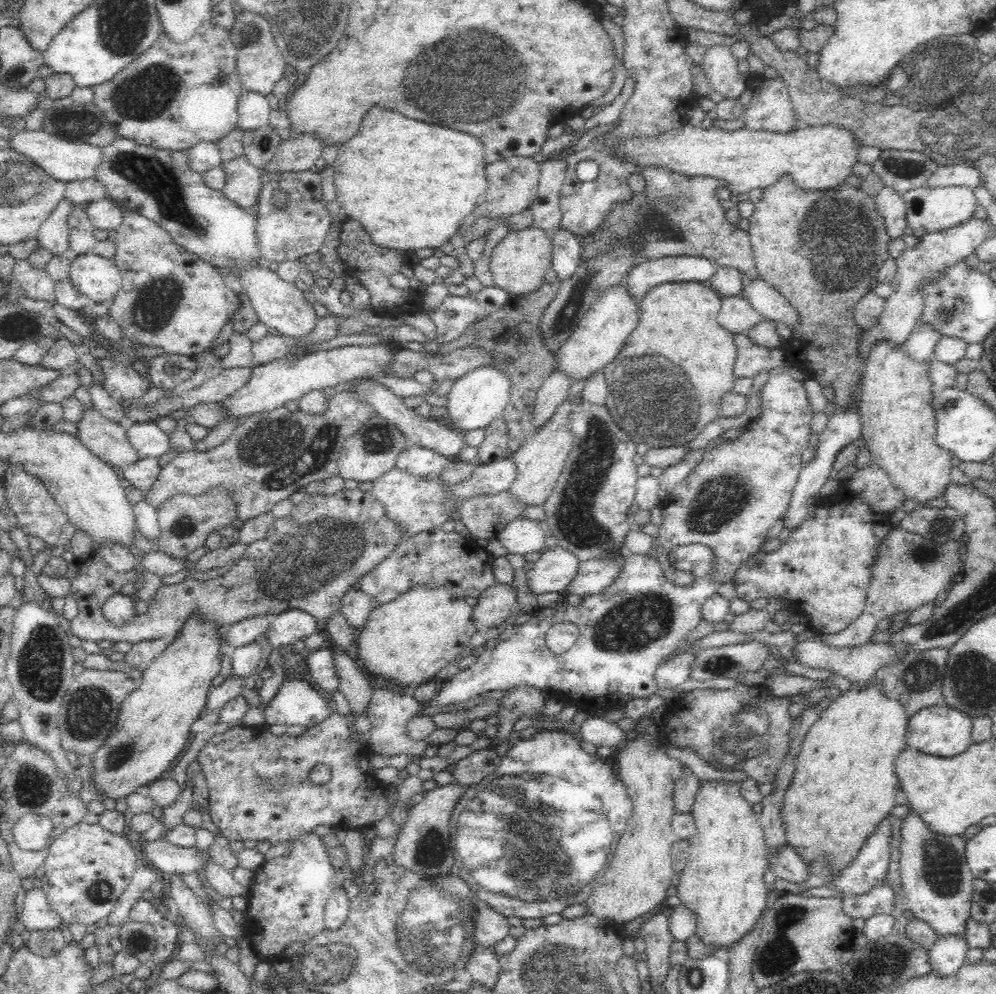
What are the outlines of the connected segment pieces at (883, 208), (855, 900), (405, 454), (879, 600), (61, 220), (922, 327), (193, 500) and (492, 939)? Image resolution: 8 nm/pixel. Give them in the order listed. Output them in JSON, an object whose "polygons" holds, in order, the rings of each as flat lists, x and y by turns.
{"polygons":[[[884,186,874,196,874,202,876,203,878,213,884,217,888,236,891,239,904,236,906,215,902,195,898,194,893,188]],[[882,883,866,894,844,896,842,907,843,912,853,920,866,920,875,915,891,915,896,900,892,886]],[[419,445,408,446,398,454,395,467,412,476,440,476,442,468,448,464,449,458,442,457,435,450]],[[893,526,893,529,891,532,886,535,882,540,879,540,878,542,878,548,876,548,876,562,874,562,874,566,872,566,872,576,870,576,870,582,868,582,868,590,867,590,867,600,865,604,865,609,862,611,862,614,858,616,856,620,853,620,848,627,846,627,844,630,841,630,840,632,837,632,836,634,825,634,821,635,822,643,825,643,826,645,830,647,834,647,836,649,844,649,844,648,855,648,858,646,863,646,864,644,867,644,869,641,871,641,871,636,874,634,874,631,876,630,876,625,880,620,884,620,884,618,892,617,894,614,897,614,898,612,906,612,907,610,913,611,915,608,918,608,920,606,924,606,924,604,931,603,935,600,935,598,942,592,942,590,946,590,952,582,956,582,957,579,962,574,962,568,963,568,963,561,960,559,960,547,961,545,966,544,960,544,959,541,960,538,954,539,951,541,946,541,945,543,942,542,936,542,932,539,927,539,924,536,920,536,916,533,908,532,906,529,902,529,901,526,896,527]],[[62,199,50,216,43,222,38,231,38,244,48,249,52,255,73,253,69,250,68,216,76,204,68,199]],[[920,320,912,332,910,332,908,340,902,347,917,362,932,361,935,356,936,344,938,344,938,340,940,340,942,335,930,323,926,324]],[[227,488,210,490,200,495,200,497,192,497,191,494,176,494,158,506,157,520,160,525,156,544,158,550,168,556,184,559,187,554,202,547,211,532,230,526,238,518,236,505]],[[480,900,478,915,474,920,474,940,484,948,494,949,494,944,510,935,507,918,494,911,489,905]]]}

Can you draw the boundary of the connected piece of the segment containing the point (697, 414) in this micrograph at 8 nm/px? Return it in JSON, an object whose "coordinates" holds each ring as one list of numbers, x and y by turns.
{"coordinates":[[665,282,651,288,638,299,640,320,636,330,626,338,615,360,600,371,609,389,605,406,616,425,634,443,643,443,652,448,682,445,696,439,708,424,720,417,722,396,733,391,737,356,733,333,722,328,716,320,716,314,721,309,721,297,707,282]]}

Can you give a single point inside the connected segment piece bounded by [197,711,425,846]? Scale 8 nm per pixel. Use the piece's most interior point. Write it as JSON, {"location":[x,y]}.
{"location":[259,789]}

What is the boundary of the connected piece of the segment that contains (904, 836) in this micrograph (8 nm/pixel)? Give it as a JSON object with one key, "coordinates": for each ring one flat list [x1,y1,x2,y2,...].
{"coordinates":[[911,811,900,825,900,877,902,877,902,889,907,898,908,909,914,913,914,917,928,922,936,931,936,936,947,934,958,935,965,938,966,922,972,918,972,894,975,877,967,864,965,854,966,840,961,836,946,836,930,831,930,827,924,823,922,817]]}

